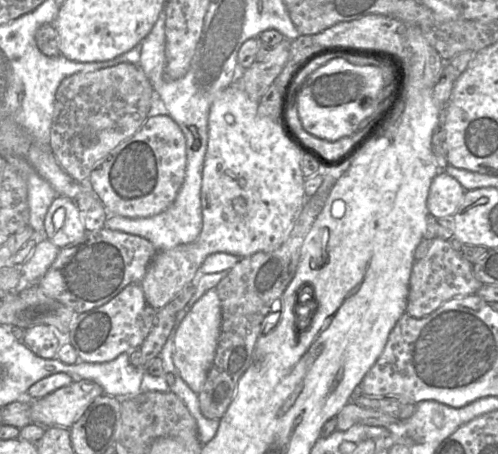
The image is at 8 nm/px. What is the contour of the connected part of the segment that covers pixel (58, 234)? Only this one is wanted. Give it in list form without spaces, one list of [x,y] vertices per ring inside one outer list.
[[[64,196],[54,199],[44,225],[48,239],[58,248],[79,242],[87,232],[75,200]]]

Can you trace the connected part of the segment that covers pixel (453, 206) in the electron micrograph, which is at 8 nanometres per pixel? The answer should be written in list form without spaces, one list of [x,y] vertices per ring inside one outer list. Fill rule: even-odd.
[[[440,171],[433,178],[426,205],[429,213],[436,218],[453,216],[462,203],[465,189],[453,177]]]

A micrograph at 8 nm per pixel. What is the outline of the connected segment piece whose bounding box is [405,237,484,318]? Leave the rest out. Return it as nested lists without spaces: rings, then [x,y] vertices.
[[[435,237],[426,255],[413,263],[405,312],[411,317],[421,318],[451,298],[476,294],[482,285],[473,274],[472,264],[452,248],[451,241]]]

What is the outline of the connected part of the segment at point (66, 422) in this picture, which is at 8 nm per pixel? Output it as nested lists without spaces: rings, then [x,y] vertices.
[[[92,380],[73,382],[34,400],[31,406],[32,423],[45,428],[70,429],[89,405],[104,394],[103,388]]]

